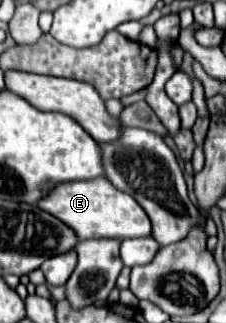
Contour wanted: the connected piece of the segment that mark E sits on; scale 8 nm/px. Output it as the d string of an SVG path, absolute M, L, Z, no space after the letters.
M105 176L95 180L81 180L81 182L67 182L55 190L55 194L49 194L39 202L39 208L47 210L49 214L55 214L61 222L67 222L79 234L79 240L89 238L113 238L113 240L125 240L125 238L147 238L151 236L151 220L145 214L145 210L137 204L133 196L127 192L117 190Z

